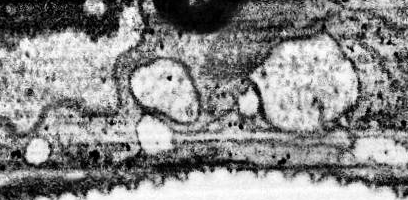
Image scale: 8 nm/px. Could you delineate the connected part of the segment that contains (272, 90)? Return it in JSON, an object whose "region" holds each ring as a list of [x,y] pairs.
{"region":[[[317,33],[313,37],[285,39],[271,49],[263,63],[249,69],[249,81],[257,89],[263,105],[263,117],[271,123],[271,129],[289,131],[297,137],[323,135],[325,129],[333,129],[341,115],[347,115],[359,101],[359,79],[353,63],[341,53],[337,41],[329,33]]]}

